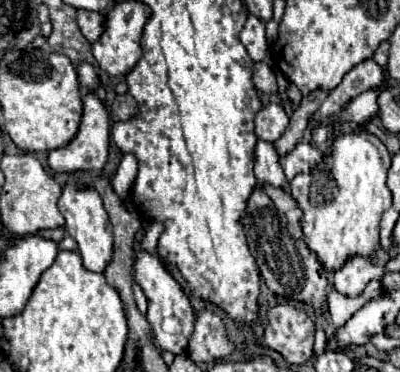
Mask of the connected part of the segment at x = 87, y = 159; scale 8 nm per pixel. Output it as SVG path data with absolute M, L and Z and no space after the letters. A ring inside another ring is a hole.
M93 89L83 93L83 117L75 137L59 149L49 151L49 167L53 171L101 171L107 163L109 155L109 113L103 101L97 97Z

